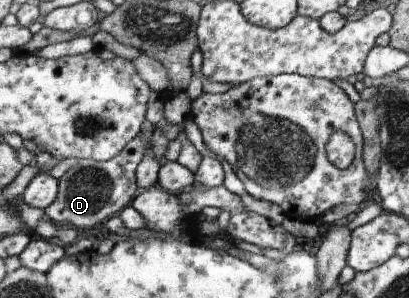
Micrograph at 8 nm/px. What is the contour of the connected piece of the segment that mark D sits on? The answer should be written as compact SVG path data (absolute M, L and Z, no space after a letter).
M140 132L116 157L108 161L79 158L59 179L58 197L44 210L44 213L58 227L72 227L80 231L92 229L98 223L120 215L140 193L137 185L137 167L145 158L148 142L149 137Z

